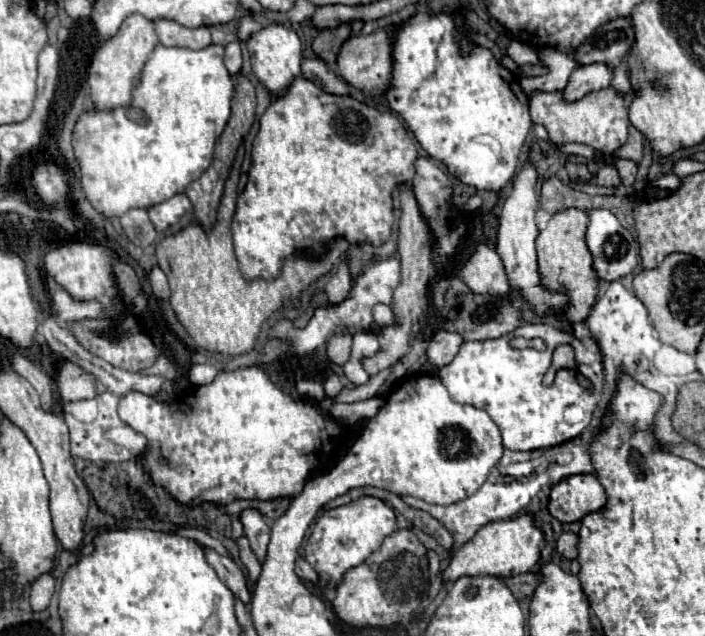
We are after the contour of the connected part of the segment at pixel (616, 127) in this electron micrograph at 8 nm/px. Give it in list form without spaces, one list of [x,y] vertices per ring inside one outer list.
[[[612,86],[590,92],[574,102],[568,102],[562,90],[556,92],[536,90],[530,94],[530,116],[532,122],[542,124],[546,128],[548,138],[558,146],[580,142],[594,148],[598,154],[614,154],[628,140],[628,128],[630,128],[628,110],[634,98],[636,98],[634,92],[622,94]]]

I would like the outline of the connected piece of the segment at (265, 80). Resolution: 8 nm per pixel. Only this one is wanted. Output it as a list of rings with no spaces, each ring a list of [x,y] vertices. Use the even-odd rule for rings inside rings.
[[[270,24],[250,36],[246,40],[246,48],[252,58],[252,70],[258,76],[258,80],[276,96],[280,96],[288,84],[294,80],[294,76],[300,74],[300,64],[302,64],[302,44],[298,34],[284,26],[284,24]]]

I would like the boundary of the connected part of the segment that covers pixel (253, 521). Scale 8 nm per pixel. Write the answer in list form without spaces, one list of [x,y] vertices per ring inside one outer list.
[[[244,510],[240,514],[240,520],[244,526],[244,534],[250,540],[250,546],[254,550],[258,562],[262,564],[266,560],[266,552],[268,552],[268,544],[270,544],[270,524],[258,510]]]

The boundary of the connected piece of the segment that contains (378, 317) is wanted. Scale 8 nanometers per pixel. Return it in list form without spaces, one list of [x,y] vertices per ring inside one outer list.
[[[378,304],[373,309],[374,322],[380,326],[380,328],[386,328],[390,324],[396,322],[394,318],[394,310],[390,306],[384,306],[384,304]]]

